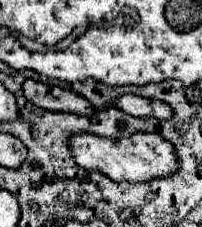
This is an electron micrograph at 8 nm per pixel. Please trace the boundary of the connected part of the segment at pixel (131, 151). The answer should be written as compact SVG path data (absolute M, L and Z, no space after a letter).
M81 132L81 134L71 136L69 146L71 146L77 166L85 170L99 170L115 182L121 182L121 180L149 182L157 176L173 174L175 168L179 166L173 144L163 140L159 134L135 132L131 138L101 138L91 132Z

